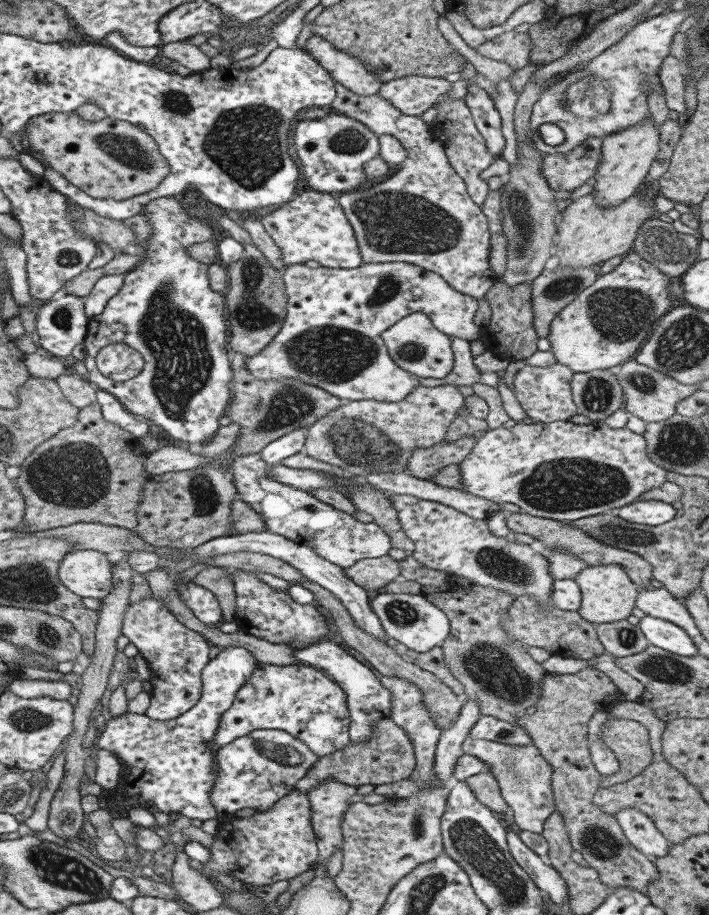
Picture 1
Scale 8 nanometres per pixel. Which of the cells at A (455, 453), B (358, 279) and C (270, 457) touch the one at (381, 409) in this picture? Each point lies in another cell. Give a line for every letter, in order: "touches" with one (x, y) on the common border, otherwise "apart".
A: touches (420, 447)
B: touches (386, 401)
C: touches (303, 442)

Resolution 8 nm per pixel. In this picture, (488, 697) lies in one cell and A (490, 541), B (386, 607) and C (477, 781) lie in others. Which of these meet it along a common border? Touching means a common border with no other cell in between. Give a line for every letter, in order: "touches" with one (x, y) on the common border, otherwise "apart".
A: touches (481, 585)
B: touches (442, 614)
C: apart

